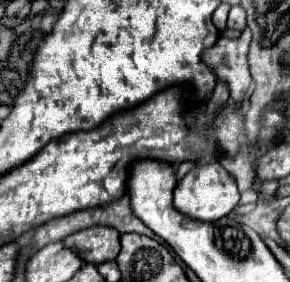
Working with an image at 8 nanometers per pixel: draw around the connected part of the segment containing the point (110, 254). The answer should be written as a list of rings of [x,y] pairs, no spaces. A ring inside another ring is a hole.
[[[93,226],[75,232],[67,236],[63,244],[71,248],[83,260],[83,264],[95,264],[95,266],[115,260],[121,250],[119,232],[107,226]]]

